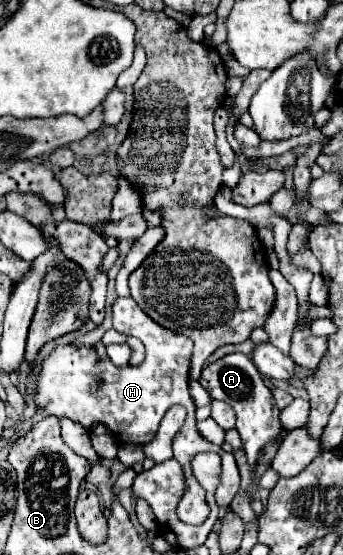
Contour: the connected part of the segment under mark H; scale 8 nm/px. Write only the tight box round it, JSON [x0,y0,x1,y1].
[36,296,240,525]

